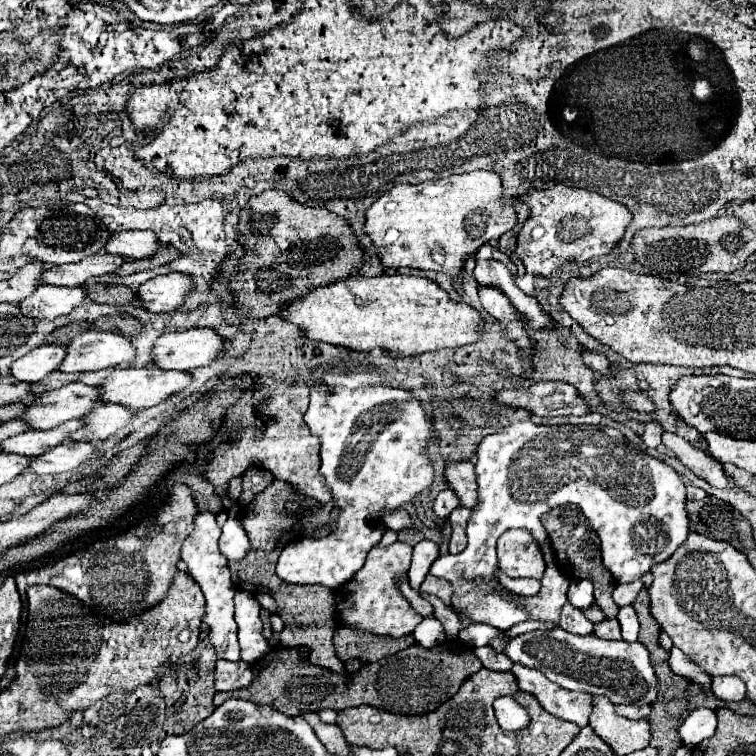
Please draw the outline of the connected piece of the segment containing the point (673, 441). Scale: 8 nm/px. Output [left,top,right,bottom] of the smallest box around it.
[662,432,734,488]

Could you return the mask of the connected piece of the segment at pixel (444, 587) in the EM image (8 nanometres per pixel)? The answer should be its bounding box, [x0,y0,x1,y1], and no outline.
[420,578,453,606]

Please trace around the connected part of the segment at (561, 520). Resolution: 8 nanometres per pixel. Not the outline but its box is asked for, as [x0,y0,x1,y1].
[542,504,618,618]

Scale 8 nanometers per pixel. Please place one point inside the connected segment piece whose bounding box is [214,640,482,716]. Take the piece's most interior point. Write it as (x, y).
(288, 683)

